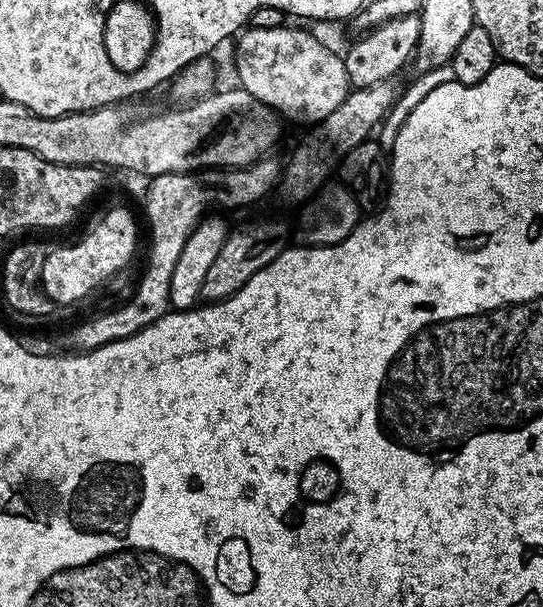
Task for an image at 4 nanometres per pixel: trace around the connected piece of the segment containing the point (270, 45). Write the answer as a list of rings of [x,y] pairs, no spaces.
[[[245,27],[243,31],[235,37],[236,44],[236,76],[239,87],[244,88],[258,102],[270,106],[273,112],[279,114],[285,121],[297,120],[303,126],[321,124],[348,96],[350,85],[348,76],[344,72],[344,58],[338,51],[327,48],[318,37],[312,32],[307,32],[304,28],[261,28]]]

